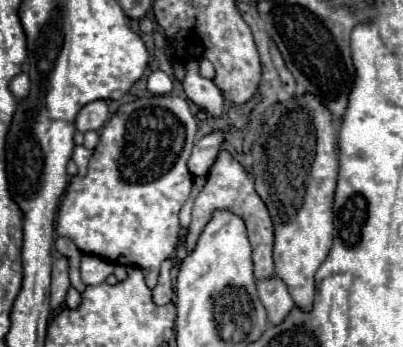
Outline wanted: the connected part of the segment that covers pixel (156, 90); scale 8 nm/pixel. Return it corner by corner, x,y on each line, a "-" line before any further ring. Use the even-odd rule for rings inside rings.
153,71
153,73
149,75
149,79
147,79
147,89
149,89
149,93
153,93
153,95
167,95
167,93
171,91
171,87
173,87
173,81
171,81
171,77
169,77
167,73
163,73
163,71

